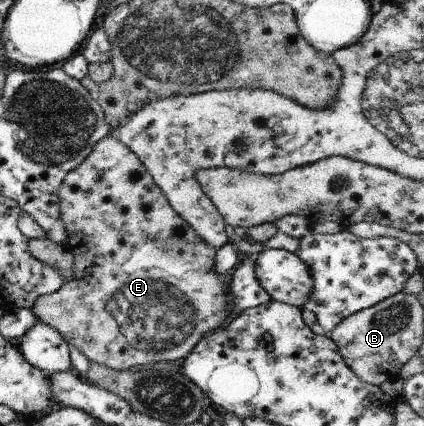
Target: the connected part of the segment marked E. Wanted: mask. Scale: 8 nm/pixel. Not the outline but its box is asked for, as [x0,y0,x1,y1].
[32,134,231,371]

